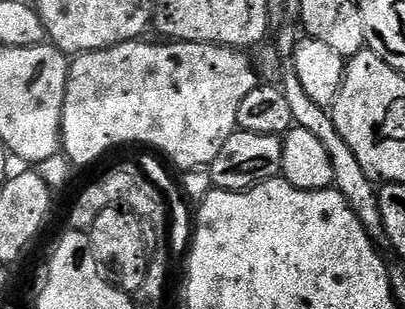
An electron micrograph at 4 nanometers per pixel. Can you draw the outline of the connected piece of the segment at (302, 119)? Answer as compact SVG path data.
M296 24L293 25L283 26L277 35L275 43L280 61L279 69L281 71L279 87L284 91L284 99L290 104L293 122L298 128L307 130L315 135L323 147L326 148L327 153L331 156L334 188L338 193L343 195L345 202L355 212L360 225L367 231L368 237L371 238L373 243L379 247L386 246L388 244L388 237L382 225L382 213L379 211L378 192L374 182L363 171L358 159L355 158L354 152L351 151L343 137L339 135L338 129L335 127L333 118L328 113L328 110L310 99L310 96L303 90L302 83L299 82L299 75L295 71L295 61L293 60L295 47L299 40L299 29Z

